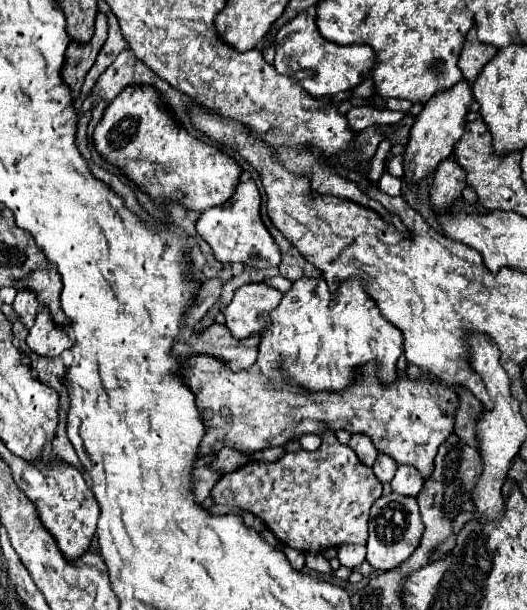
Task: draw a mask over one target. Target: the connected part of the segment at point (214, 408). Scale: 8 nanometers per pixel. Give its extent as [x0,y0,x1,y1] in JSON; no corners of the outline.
[178,356,458,480]

